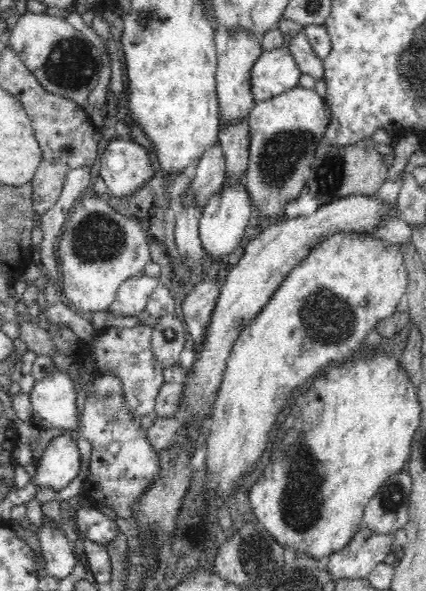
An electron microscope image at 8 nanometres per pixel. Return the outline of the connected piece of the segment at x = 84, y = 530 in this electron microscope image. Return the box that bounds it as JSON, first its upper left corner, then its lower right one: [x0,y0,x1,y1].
[73,506,122,545]

